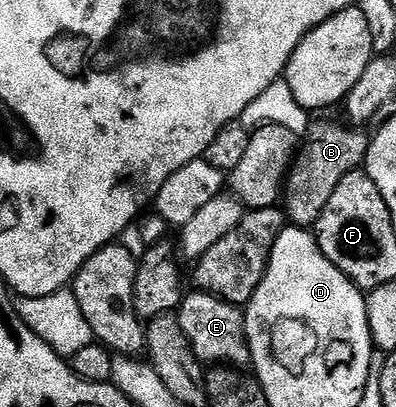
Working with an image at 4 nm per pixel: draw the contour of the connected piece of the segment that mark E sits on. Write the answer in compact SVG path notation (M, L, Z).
M186 293L175 316L183 336L191 344L195 356L203 364L224 364L230 368L245 368L250 365L249 341L245 331L245 312L240 306L232 306L214 294Z

